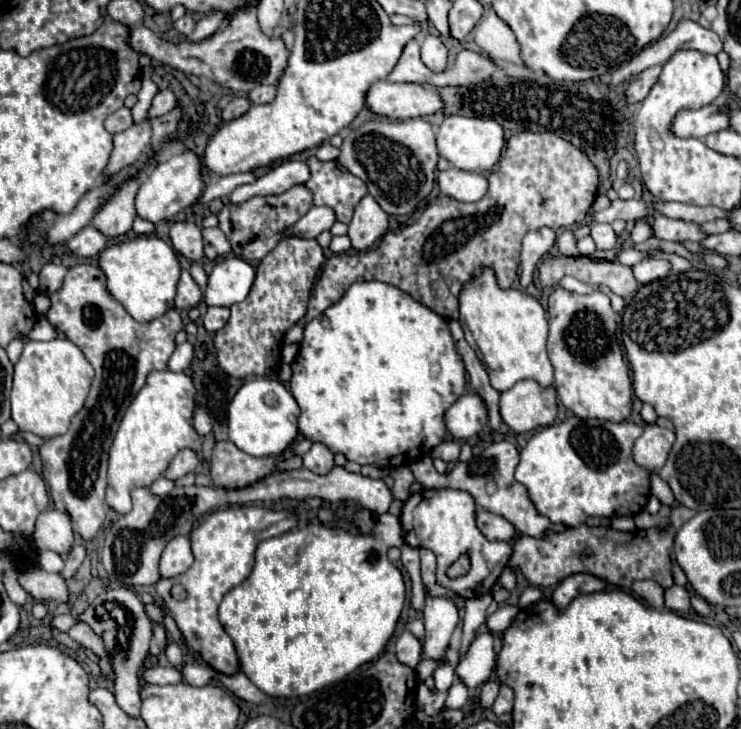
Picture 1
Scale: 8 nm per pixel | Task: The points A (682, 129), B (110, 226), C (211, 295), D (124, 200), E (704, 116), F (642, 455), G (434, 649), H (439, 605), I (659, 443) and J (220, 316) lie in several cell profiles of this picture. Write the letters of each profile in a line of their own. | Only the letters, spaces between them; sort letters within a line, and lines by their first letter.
A E
B D
C
F I
G H
J

